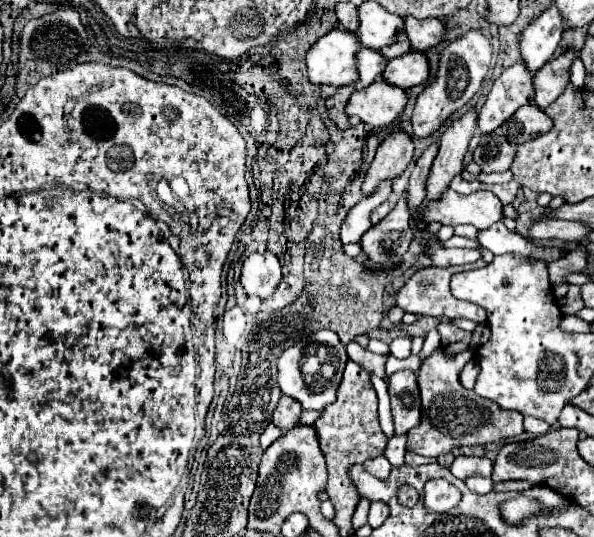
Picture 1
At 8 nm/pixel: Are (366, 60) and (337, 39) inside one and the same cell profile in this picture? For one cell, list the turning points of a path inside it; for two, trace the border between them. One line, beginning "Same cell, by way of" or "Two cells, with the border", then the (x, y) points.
Two cells, with the border (357, 85), (358, 73), (355, 59), (357, 51), (360, 51), (360, 48)

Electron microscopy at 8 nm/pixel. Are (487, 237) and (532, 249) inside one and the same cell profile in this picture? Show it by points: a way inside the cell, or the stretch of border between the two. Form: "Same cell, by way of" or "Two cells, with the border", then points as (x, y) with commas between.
Same cell, by way of (510, 243)

